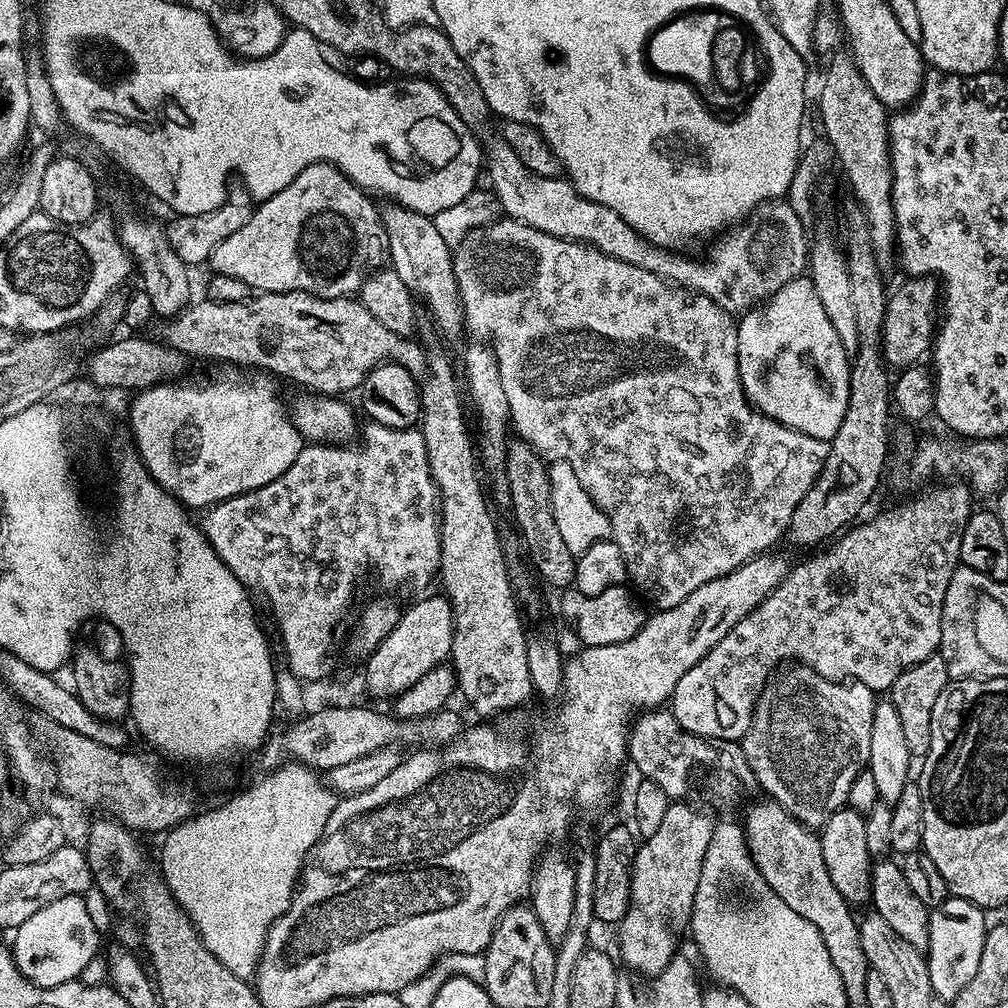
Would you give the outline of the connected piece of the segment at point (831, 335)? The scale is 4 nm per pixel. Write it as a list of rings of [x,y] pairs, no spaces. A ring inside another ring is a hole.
[[[797,278],[786,282],[786,286],[779,288],[773,296],[769,296],[766,302],[761,302],[754,308],[748,309],[739,317],[736,333],[738,334],[738,374],[744,396],[748,399],[756,411],[761,412],[763,416],[768,416],[771,420],[777,420],[782,426],[798,430],[802,434],[810,434],[810,438],[819,440],[832,440],[834,434],[838,434],[838,426],[842,426],[846,406],[848,405],[848,395],[850,394],[850,357],[846,350],[842,348],[834,327],[826,316],[822,304],[819,302],[818,294],[815,293],[814,286],[808,278]]]

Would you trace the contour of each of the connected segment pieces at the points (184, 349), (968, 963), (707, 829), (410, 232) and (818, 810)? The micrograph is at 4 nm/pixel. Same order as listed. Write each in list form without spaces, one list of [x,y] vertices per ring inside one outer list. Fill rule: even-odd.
[[[290,291],[259,293],[234,303],[216,303],[207,298],[201,300],[191,303],[179,315],[163,323],[163,341],[188,358],[208,358],[244,366],[246,370],[261,370],[306,386],[308,388],[305,389],[317,395],[342,396],[344,392],[355,391],[382,363],[402,366],[418,382],[423,381],[428,373],[427,351],[424,352],[416,339],[394,334],[353,297],[320,299],[304,291]]]
[[[949,895],[947,900],[929,911],[930,938],[926,959],[930,970],[930,986],[934,986],[934,994],[938,994],[938,998],[951,1002],[958,998],[958,994],[962,994],[962,990],[966,990],[966,982],[974,978],[990,927],[989,921],[984,921],[984,916],[985,909],[954,895]]]
[[[688,802],[669,803],[668,809],[666,810],[666,815],[662,817],[662,823],[658,826],[658,830],[655,832],[655,834],[650,834],[643,841],[643,843],[641,843],[639,847],[637,847],[636,856],[633,858],[632,881],[630,882],[630,894],[629,894],[629,908],[626,910],[625,916],[618,923],[618,929],[620,929],[620,956],[621,956],[621,957],[619,956],[619,959],[622,961],[622,964],[623,964],[622,959],[624,959],[624,964],[626,967],[633,968],[634,971],[641,972],[642,975],[648,976],[648,978],[655,978],[657,975],[659,975],[659,973],[662,972],[664,968],[666,968],[667,964],[672,960],[672,957],[677,955],[678,948],[676,948],[676,932],[672,928],[680,928],[683,926],[683,924],[685,927],[685,925],[687,925],[692,918],[692,907],[694,906],[694,894],[698,890],[698,878],[702,874],[702,862],[706,858],[706,846],[710,844],[710,838],[712,837],[712,830],[714,827],[714,820],[711,820],[711,818],[708,816],[703,816],[703,814],[700,813],[699,811],[701,811],[699,807],[693,806],[691,803],[688,803]]]
[[[395,202],[385,205],[380,208],[380,221],[388,235],[391,268],[396,271],[398,278],[402,278],[402,282],[406,282],[413,297],[428,307],[437,330],[446,339],[456,340],[460,335],[465,335],[466,329],[462,323],[464,307],[452,270],[453,249],[444,241],[442,234],[438,234],[431,216],[423,216]]]
[[[792,662],[773,672],[768,677],[768,681],[764,684],[764,689],[756,700],[756,709],[752,715],[752,721],[742,741],[746,761],[749,762],[749,769],[753,772],[755,783],[760,788],[761,786],[764,787],[763,795],[775,800],[776,803],[784,807],[790,815],[798,822],[802,822],[806,827],[813,830],[823,828],[824,823],[830,818],[830,814],[834,814],[839,808],[847,805],[850,785],[854,783],[854,778],[858,778],[860,772],[867,769],[868,759],[870,758],[870,722],[874,722],[874,706],[876,701],[877,697],[872,689],[867,688],[865,684],[827,680],[822,678],[822,674],[818,674],[814,669],[806,667],[805,664]]]

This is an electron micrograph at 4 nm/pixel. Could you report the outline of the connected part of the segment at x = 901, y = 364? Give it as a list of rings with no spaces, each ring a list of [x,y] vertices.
[[[913,276],[905,281],[901,288],[891,289],[881,328],[881,352],[884,354],[885,363],[891,367],[893,364],[896,370],[903,370],[909,365],[915,365],[921,359],[919,356],[927,357],[938,331],[937,281],[931,276]]]

